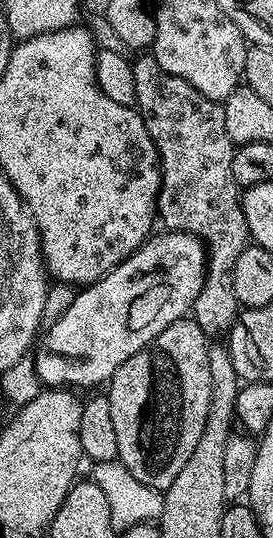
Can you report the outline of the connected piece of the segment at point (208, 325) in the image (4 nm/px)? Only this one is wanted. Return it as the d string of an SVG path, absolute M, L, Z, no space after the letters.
M154 56L136 57L139 58L133 61L133 83L137 86L135 105L159 153L158 212L175 213L174 228L199 238L207 251L207 274L193 306L193 320L209 335L226 334L241 309L233 291L233 267L241 251L247 249L251 232L245 223L239 184L233 179L236 146L225 131L225 111L220 102L201 95L201 91L185 83L185 79L169 75L169 71L155 62Z

